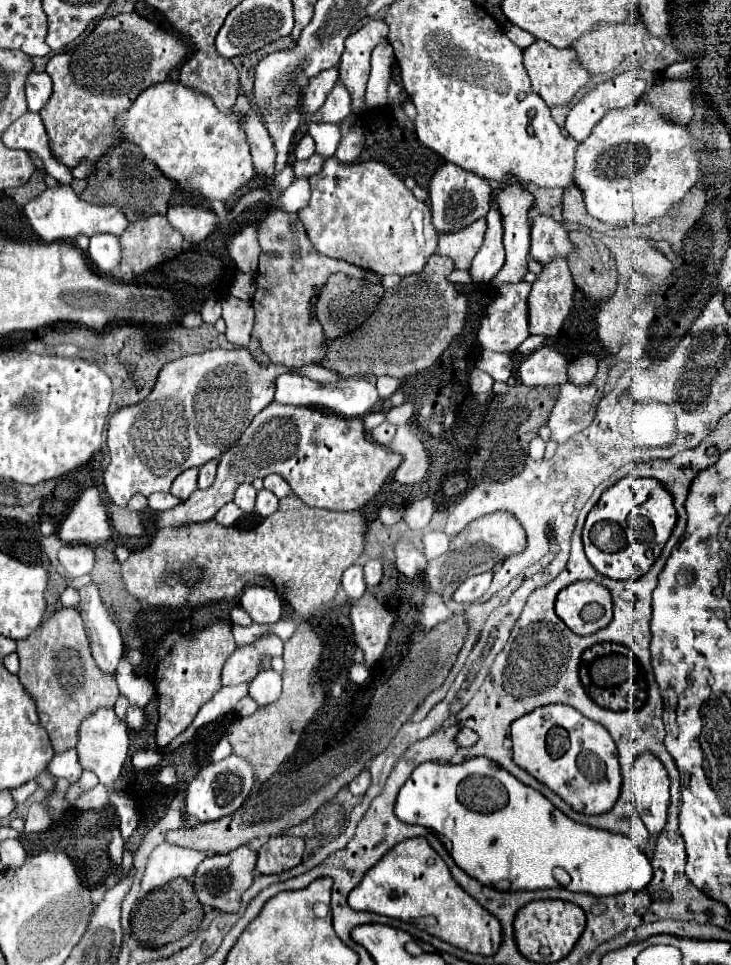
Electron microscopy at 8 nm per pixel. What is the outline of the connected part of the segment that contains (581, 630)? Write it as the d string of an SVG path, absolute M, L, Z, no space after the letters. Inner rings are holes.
M591 580L573 582L557 594L555 612L575 634L579 636L595 634L597 630L605 628L613 618L611 592L605 586L591 582ZM589 602L599 602L603 606L603 618L597 618L595 622L585 622L583 606Z

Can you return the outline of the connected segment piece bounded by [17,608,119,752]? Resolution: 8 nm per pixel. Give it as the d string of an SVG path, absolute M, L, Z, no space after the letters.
M61 608L29 638L17 640L17 654L21 660L17 676L33 696L41 726L47 730L55 752L73 748L79 740L79 724L99 708L113 708L119 698L115 674L103 672L95 664L85 624L73 608Z

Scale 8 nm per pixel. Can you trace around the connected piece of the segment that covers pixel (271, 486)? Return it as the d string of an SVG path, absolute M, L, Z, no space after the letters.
M269 474L269 476L265 478L265 488L271 490L277 498L285 498L285 496L291 494L289 484L287 484L279 474Z

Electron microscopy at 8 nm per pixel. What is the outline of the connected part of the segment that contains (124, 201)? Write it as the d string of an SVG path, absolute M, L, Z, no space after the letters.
M123 142L115 146L103 162L97 166L97 176L87 180L87 188L81 194L81 200L91 202L91 204L113 204L119 210L123 210L125 218L129 222L149 218L155 214L165 216L169 208L169 198L173 194L175 184L167 180L145 156L141 156L139 148L135 144Z

